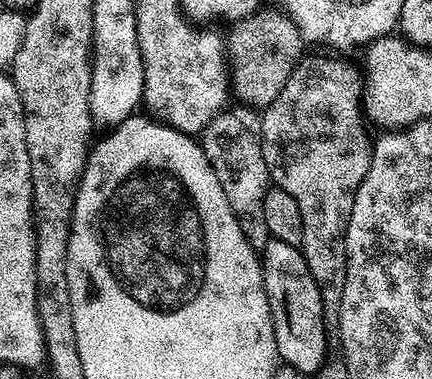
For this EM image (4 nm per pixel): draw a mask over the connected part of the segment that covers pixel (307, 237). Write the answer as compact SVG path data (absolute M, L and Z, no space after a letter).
M311 56L300 60L289 74L289 82L277 94L268 108L262 109L263 125L257 128L259 145L265 154L265 166L271 175L270 183L285 190L301 212L304 230L298 247L309 266L309 274L317 282L323 299L323 310L327 314L338 313L341 294L345 294L345 270L347 269L347 227L349 214L353 214L353 198L365 174L369 174L369 162L373 147L372 137L363 136L359 125L361 116L361 76L347 60L334 60L331 56Z

